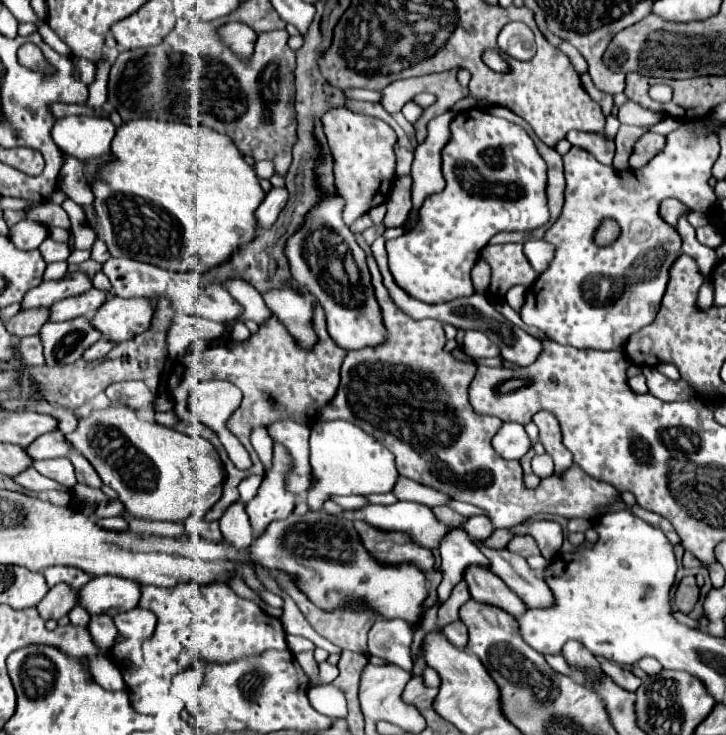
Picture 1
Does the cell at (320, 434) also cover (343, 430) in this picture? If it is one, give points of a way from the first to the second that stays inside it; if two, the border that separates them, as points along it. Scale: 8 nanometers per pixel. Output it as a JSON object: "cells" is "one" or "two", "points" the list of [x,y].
{"cells":"one","points":[[332,432]]}

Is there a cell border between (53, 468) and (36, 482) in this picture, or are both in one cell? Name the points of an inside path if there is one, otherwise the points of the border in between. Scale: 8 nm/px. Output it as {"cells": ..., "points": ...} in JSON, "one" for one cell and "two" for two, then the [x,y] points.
{"cells":"two","points":[[32,466],[39,473],[42,473],[49,479],[53,479],[53,481],[56,481],[65,489]]}

